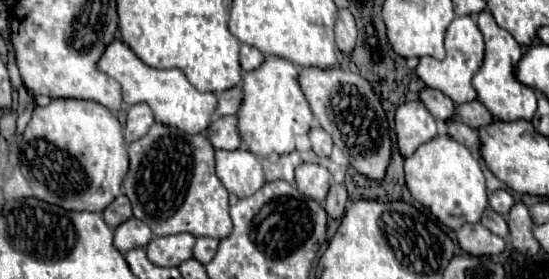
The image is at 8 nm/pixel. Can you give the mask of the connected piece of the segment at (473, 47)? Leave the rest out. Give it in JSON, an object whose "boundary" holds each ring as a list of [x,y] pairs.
{"boundary":[[[457,16],[445,34],[445,50],[447,50],[447,58],[445,60],[435,60],[431,56],[423,56],[419,60],[417,66],[417,76],[425,82],[427,88],[433,90],[441,90],[445,96],[449,96],[455,104],[465,104],[477,98],[477,92],[471,84],[473,76],[477,74],[477,70],[483,66],[485,60],[485,42],[483,36],[477,28],[477,22],[473,16]]]}

